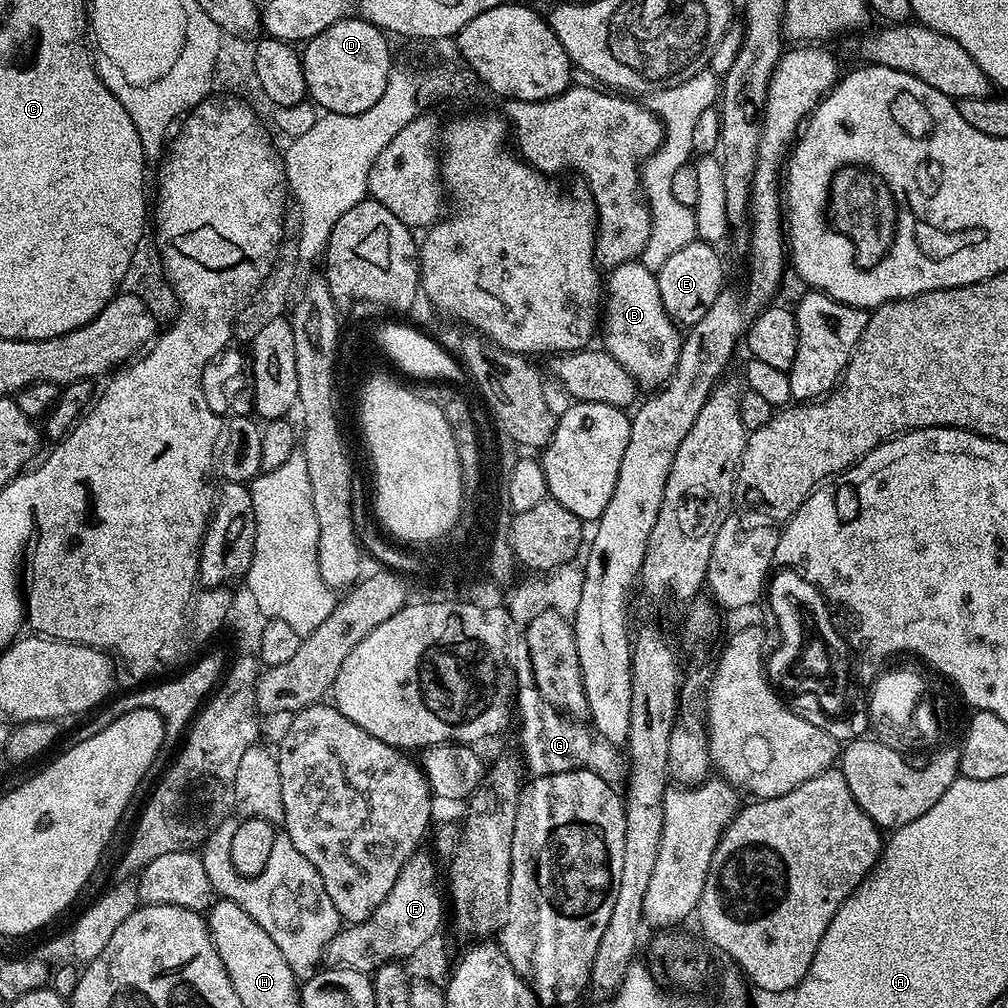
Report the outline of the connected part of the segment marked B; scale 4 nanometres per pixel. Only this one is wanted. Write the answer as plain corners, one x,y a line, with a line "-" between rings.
639,260
619,264
607,273
606,299
602,304
602,336
603,332
603,351
611,354
618,366
629,372
641,389
656,390
668,383
679,360
682,332
670,314
666,314
666,306
662,306
662,294
658,294
655,271

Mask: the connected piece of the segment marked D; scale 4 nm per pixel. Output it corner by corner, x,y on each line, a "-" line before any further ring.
349,18
334,22
334,26
307,41
302,48
302,59
310,100
320,110
334,114
362,114
362,110
370,110
382,98
394,67
387,39
369,20

